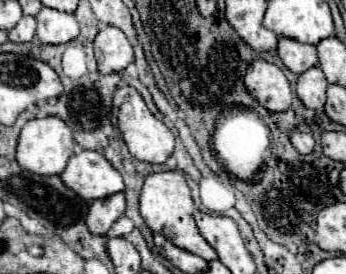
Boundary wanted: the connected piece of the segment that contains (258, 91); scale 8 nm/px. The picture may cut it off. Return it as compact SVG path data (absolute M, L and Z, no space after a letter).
M263 59L249 65L243 77L245 89L255 97L267 111L287 111L291 107L291 89L283 71Z

